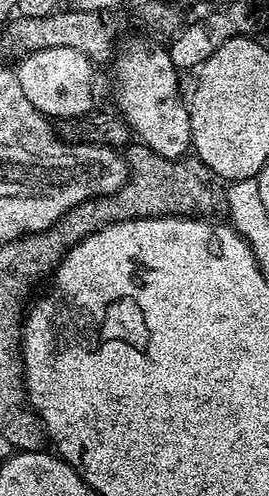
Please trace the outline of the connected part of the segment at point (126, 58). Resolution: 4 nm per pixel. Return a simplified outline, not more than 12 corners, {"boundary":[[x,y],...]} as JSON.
{"boundary":[[151,38],[114,57],[114,107],[149,150],[192,151],[181,72]]}

